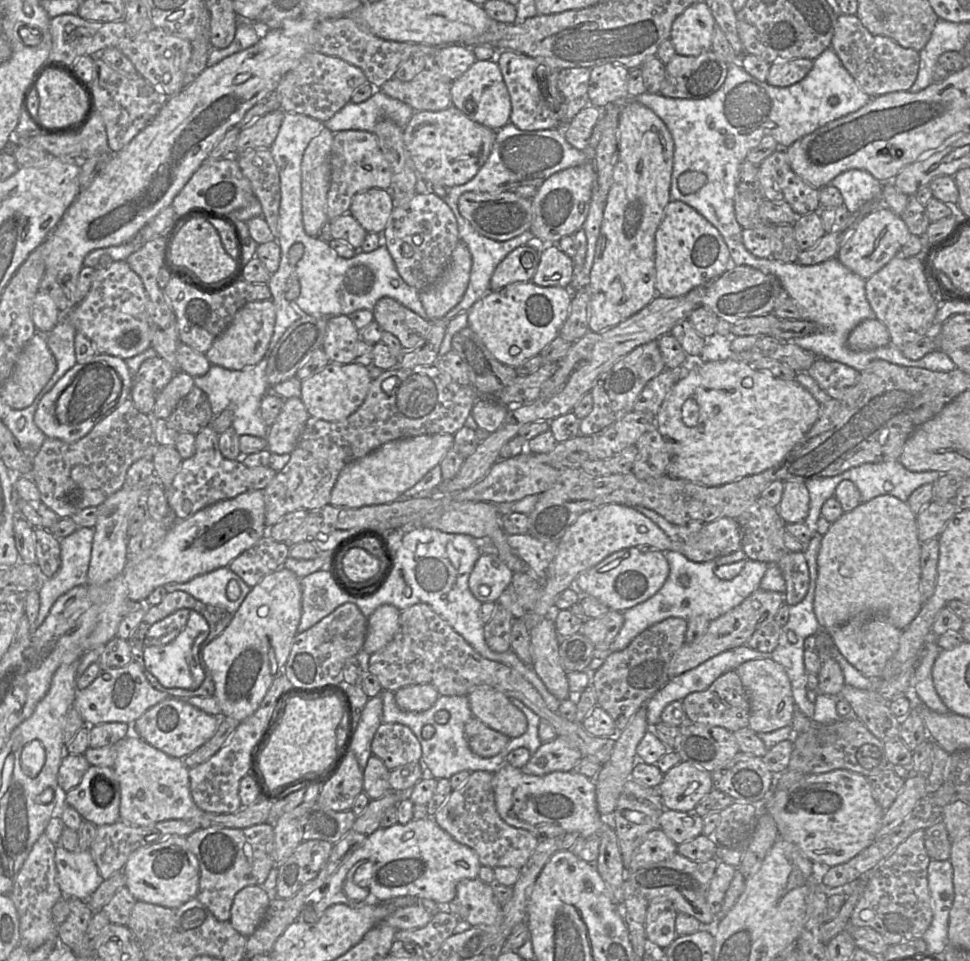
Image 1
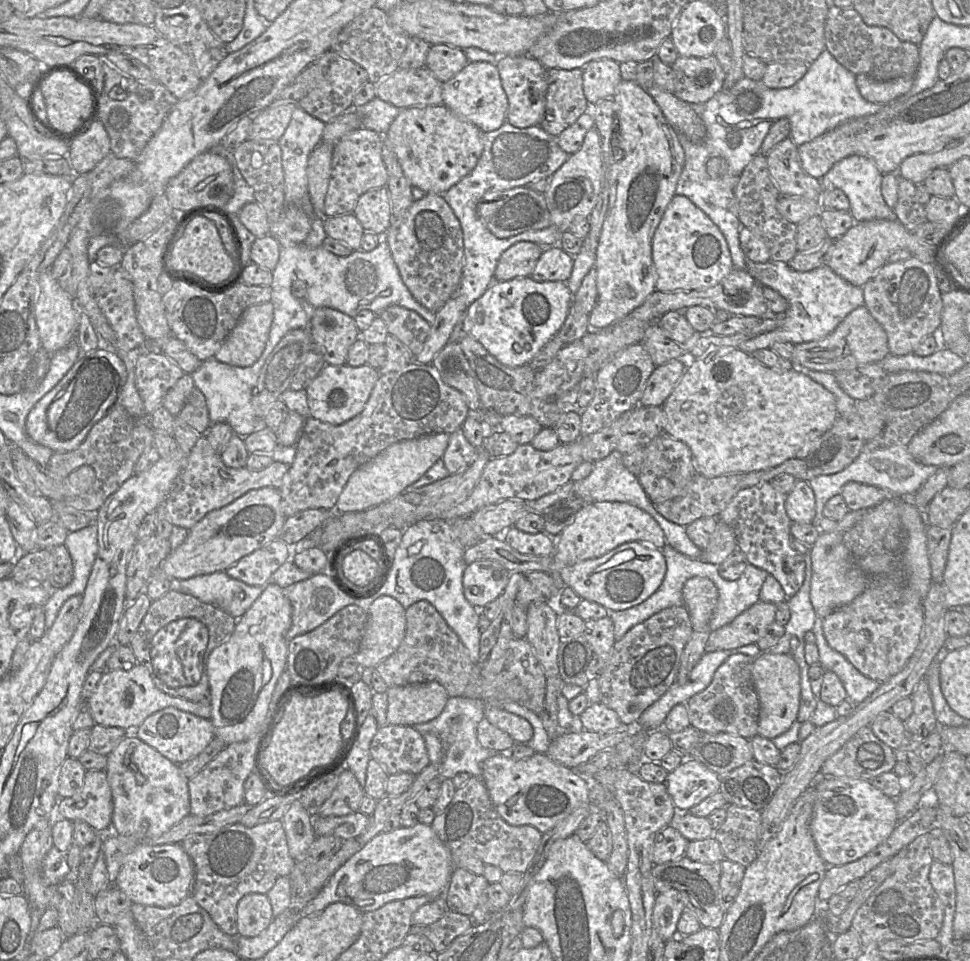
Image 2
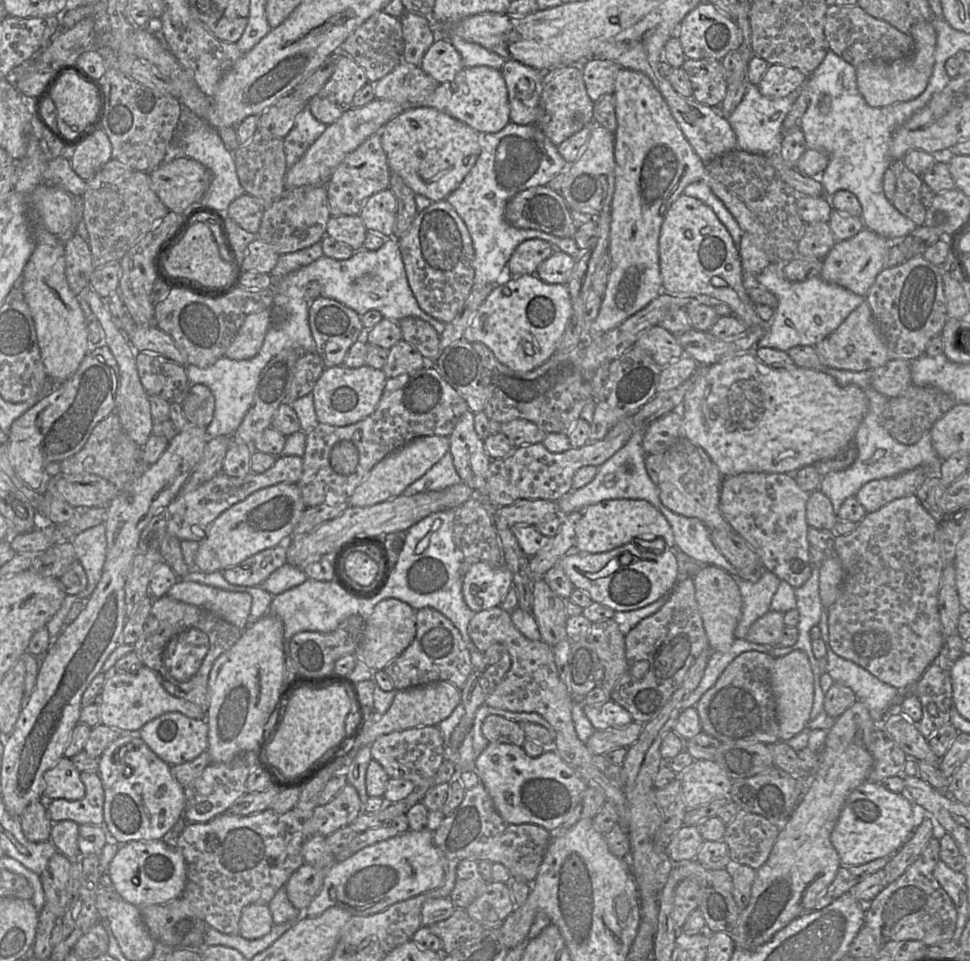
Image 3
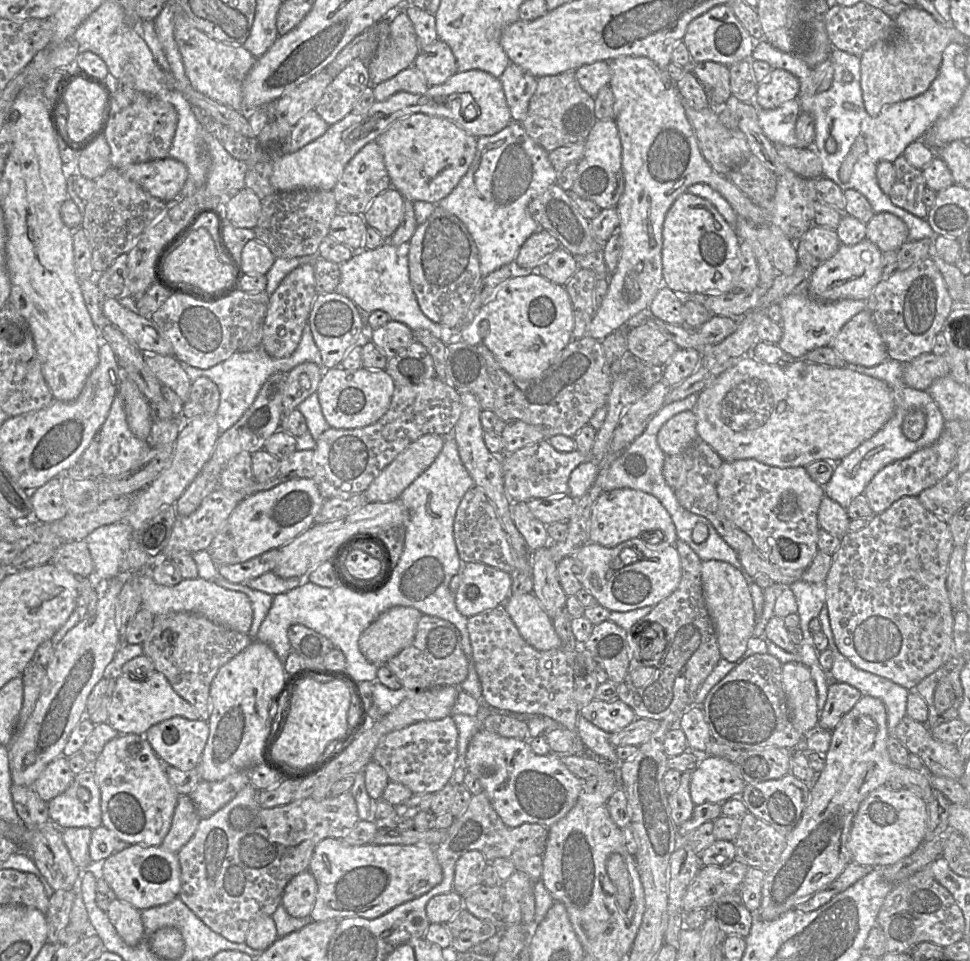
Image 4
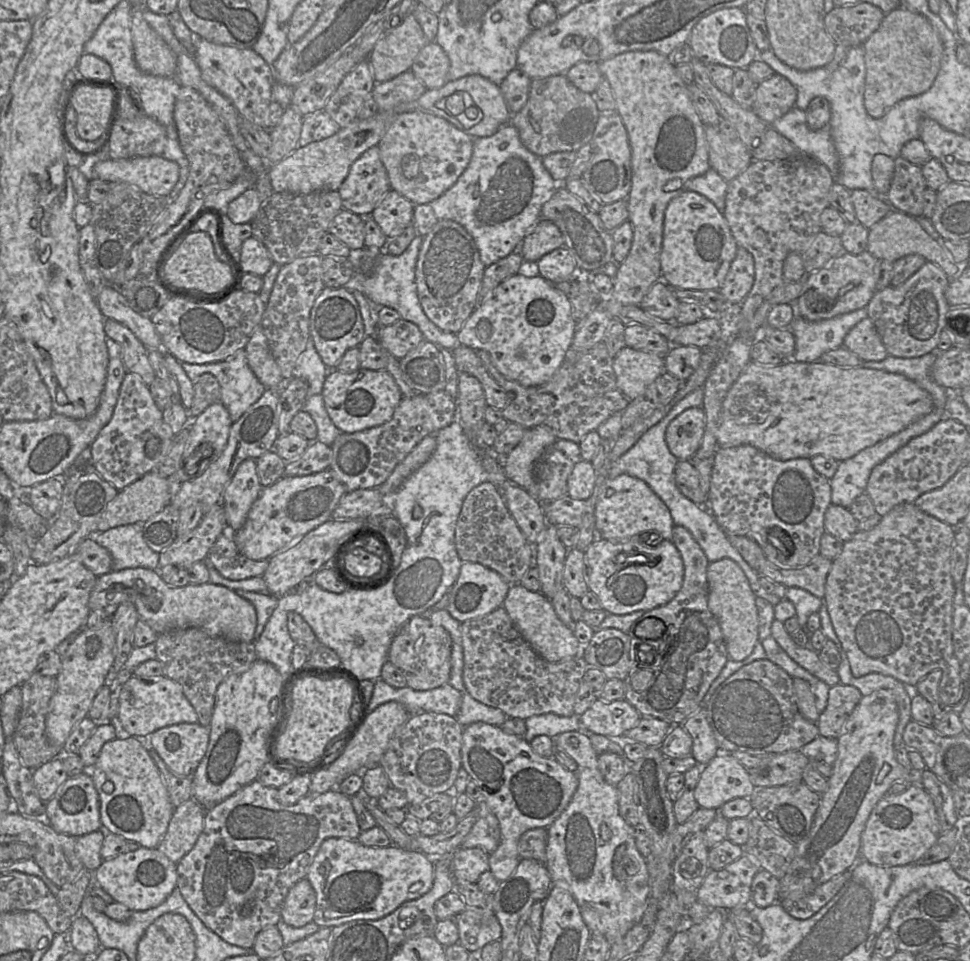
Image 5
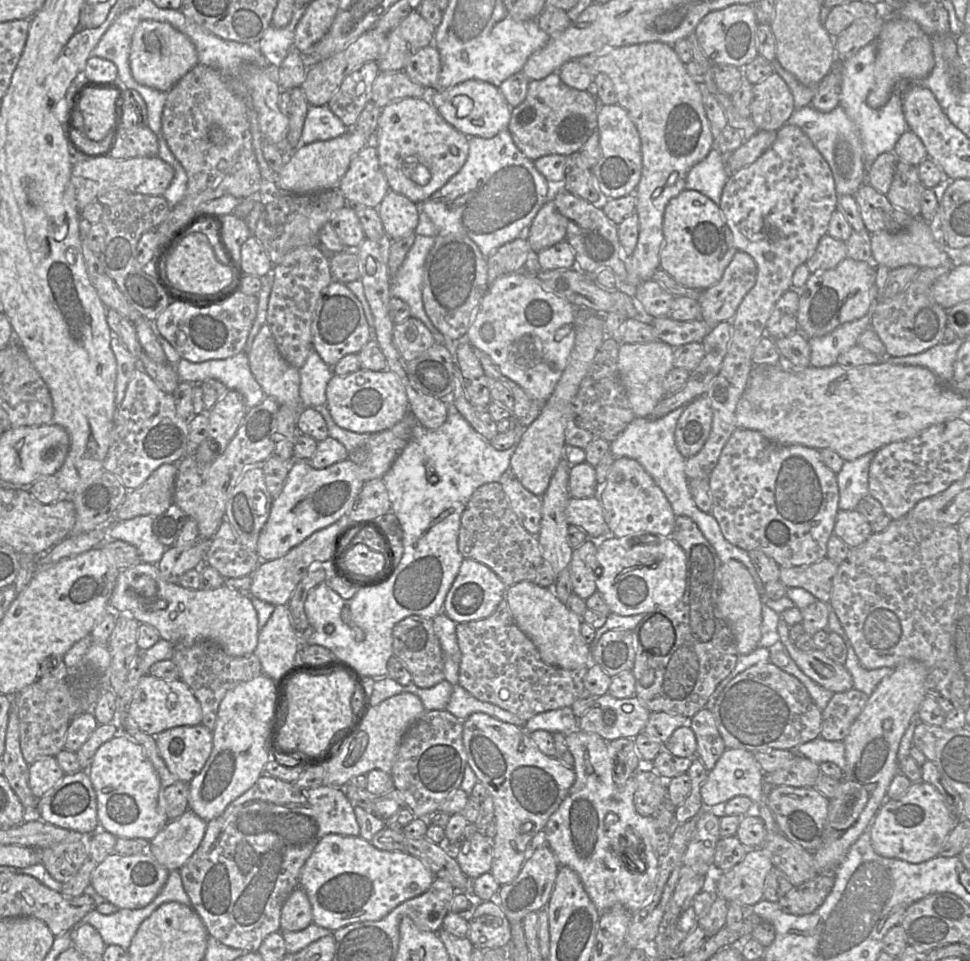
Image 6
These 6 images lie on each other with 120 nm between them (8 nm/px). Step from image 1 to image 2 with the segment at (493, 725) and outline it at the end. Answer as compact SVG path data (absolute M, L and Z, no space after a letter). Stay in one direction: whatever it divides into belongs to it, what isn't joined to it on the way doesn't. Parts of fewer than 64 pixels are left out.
M486 703L485 718L506 732L516 743L524 744L533 737L533 727L526 719L505 711L497 704Z

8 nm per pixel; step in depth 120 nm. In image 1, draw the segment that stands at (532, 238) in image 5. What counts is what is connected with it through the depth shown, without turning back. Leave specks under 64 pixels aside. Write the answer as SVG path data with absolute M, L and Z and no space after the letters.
M518 246L495 268L490 279L490 289L499 290L513 283L531 281L539 258L540 252L535 247Z

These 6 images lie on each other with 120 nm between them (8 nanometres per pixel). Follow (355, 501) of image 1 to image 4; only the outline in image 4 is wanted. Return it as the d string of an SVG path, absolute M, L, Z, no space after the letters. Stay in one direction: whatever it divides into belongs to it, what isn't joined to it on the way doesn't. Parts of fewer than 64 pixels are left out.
M426 434L412 442L371 482L364 492L367 501L389 502L398 499L435 461L443 443L444 437L439 434Z

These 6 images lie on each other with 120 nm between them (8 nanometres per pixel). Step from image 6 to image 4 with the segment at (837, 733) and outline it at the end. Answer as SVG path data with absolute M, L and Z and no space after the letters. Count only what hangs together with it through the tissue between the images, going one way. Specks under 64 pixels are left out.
M836 682L828 686L827 699L820 714L818 728L833 731L861 697L860 691L847 683Z

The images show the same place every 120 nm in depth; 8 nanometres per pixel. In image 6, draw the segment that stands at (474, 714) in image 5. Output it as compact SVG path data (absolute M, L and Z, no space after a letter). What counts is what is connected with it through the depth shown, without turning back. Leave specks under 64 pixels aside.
M459 684L453 686L452 694L445 710L461 721L465 721L474 713L485 713L517 727L524 727L525 725L525 721L516 715L491 703L477 700Z

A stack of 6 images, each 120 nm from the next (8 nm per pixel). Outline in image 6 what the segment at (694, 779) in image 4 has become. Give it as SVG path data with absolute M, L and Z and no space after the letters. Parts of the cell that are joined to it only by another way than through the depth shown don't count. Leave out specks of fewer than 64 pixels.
M726 749L714 768L707 774L707 778L700 789L700 795L705 808L721 809L730 799L746 796L758 805L759 816L764 822L767 832L780 832L773 814L768 806L767 794L771 786L764 783L764 772L754 757L754 753L743 749Z

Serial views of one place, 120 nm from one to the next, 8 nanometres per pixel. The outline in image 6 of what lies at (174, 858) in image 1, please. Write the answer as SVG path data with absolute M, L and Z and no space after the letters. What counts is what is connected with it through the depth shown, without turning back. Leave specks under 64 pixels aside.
M112 853L97 864L90 885L105 900L119 909L138 909L147 906L160 892L169 872L150 853L119 855Z

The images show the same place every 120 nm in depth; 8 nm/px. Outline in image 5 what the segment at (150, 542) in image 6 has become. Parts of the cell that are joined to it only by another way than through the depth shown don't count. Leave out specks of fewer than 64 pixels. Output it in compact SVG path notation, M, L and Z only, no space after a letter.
M142 523L117 526L89 537L109 551L111 571L138 567L159 571L159 553L146 544Z

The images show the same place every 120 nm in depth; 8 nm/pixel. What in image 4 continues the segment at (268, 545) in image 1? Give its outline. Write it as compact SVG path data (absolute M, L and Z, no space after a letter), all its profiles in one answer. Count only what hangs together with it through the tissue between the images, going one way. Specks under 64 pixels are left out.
M274 548L248 561L218 566L219 575L231 583L246 583L273 571L279 562L280 549Z

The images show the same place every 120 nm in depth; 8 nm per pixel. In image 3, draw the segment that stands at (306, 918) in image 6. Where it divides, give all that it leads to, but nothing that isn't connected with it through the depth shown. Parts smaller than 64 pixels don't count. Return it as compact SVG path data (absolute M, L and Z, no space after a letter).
M304 864L295 871L285 885L285 891L292 905L304 912L320 891L325 878L325 870Z

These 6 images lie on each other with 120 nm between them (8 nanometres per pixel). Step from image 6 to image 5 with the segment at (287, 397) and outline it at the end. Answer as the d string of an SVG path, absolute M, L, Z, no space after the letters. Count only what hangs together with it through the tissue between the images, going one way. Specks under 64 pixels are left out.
M261 325L252 332L245 346L245 352L249 367L259 381L266 388L277 388L280 395L281 386L284 385L284 377L271 353Z

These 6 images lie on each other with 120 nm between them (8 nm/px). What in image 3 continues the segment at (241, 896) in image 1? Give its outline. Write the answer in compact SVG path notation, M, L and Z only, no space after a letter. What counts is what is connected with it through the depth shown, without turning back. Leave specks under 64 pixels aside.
M250 904L243 908L239 921L239 935L256 940L267 935L274 926L268 905Z

